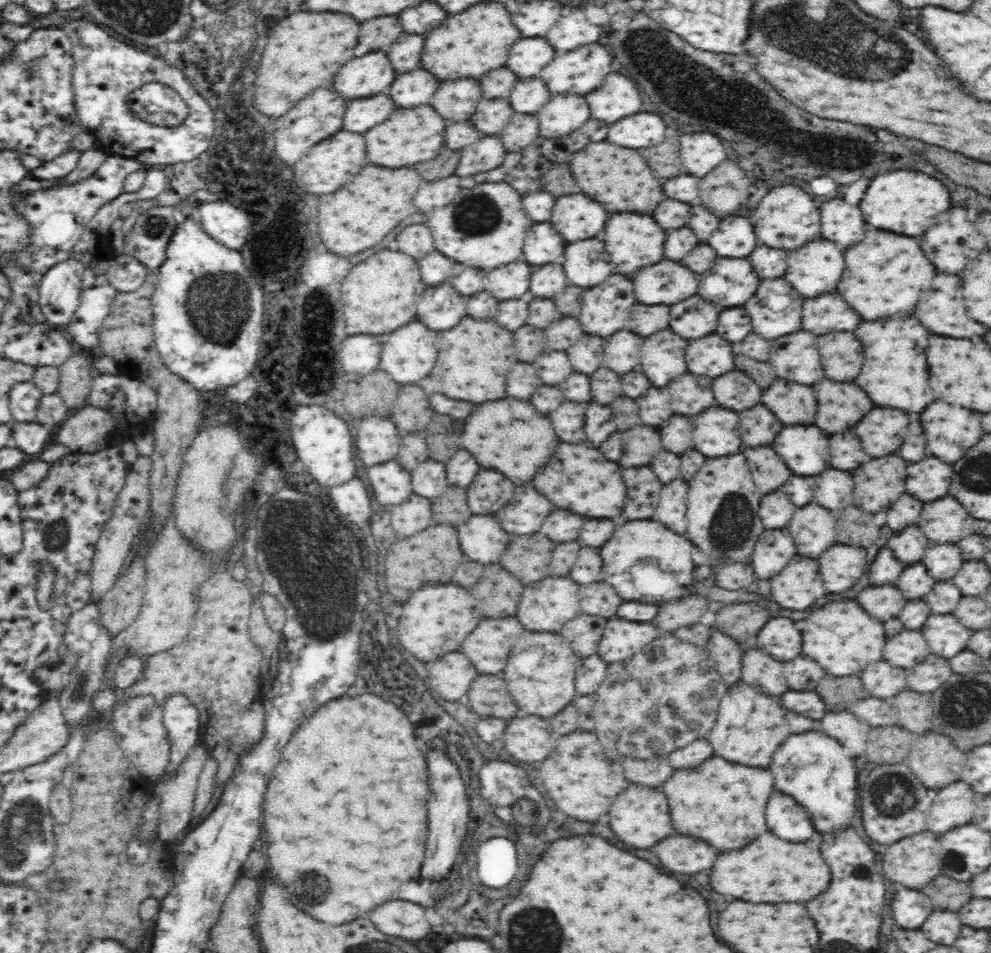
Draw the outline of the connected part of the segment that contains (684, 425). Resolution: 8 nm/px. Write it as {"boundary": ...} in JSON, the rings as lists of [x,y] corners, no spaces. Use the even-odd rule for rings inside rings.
{"boundary":[[[674,416],[660,426],[660,438],[666,451],[682,454],[688,448],[693,448],[692,424],[684,416]]]}

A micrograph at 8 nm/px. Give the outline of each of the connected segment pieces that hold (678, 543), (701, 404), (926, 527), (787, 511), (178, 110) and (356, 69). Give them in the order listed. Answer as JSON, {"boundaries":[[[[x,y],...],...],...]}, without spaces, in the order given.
{"boundaries":[[[[634,520],[616,526],[612,540],[608,540],[600,548],[600,556],[604,558],[604,566],[606,566],[602,570],[604,580],[612,584],[614,590],[624,600],[652,604],[670,598],[680,598],[692,590],[694,564],[690,558],[690,542],[684,536],[680,538],[660,522]]],[[[686,374],[672,380],[666,390],[670,392],[672,408],[676,414],[698,414],[710,406],[716,406],[714,394],[710,390],[712,380],[704,376]]],[[[950,496],[924,504],[920,516],[922,532],[934,542],[958,542],[972,532],[972,522],[964,506]]],[[[776,490],[772,494],[766,494],[762,498],[760,518],[764,522],[764,528],[784,528],[790,522],[794,512],[796,512],[796,506],[780,490]]],[[[152,82],[130,93],[128,109],[136,117],[156,126],[180,126],[188,116],[186,102],[164,84]]],[[[370,52],[340,68],[334,90],[344,98],[376,96],[394,82],[394,68],[384,52]]]]}

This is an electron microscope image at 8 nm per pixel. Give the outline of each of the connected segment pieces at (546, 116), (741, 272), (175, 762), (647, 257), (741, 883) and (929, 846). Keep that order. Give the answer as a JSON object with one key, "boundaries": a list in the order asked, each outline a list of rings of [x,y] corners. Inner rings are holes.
{"boundaries":[[[[580,94],[552,96],[535,114],[540,120],[540,134],[546,138],[566,136],[590,120],[588,102]]],[[[718,258],[714,266],[702,274],[698,294],[702,298],[718,298],[716,304],[732,308],[742,306],[758,288],[760,280],[744,258]]],[[[176,694],[162,707],[162,722],[170,737],[170,762],[162,777],[171,775],[199,740],[199,712],[186,697]]],[[[614,214],[610,216],[606,228],[604,228],[602,240],[606,244],[606,250],[612,258],[612,262],[616,264],[618,272],[624,274],[626,278],[632,278],[634,272],[638,272],[644,266],[652,266],[660,260],[664,260],[664,242],[666,242],[666,234],[662,230],[662,226],[644,214]],[[634,234],[634,236],[630,236]]],[[[766,832],[760,836],[760,840],[748,844],[742,850],[720,854],[712,868],[710,882],[716,892],[734,896],[744,902],[806,902],[822,894],[830,884],[830,868],[820,854],[821,842],[822,836],[817,832],[812,834],[808,842],[800,844],[784,842],[782,838],[776,838],[774,834]]],[[[920,832],[908,836],[890,846],[882,860],[882,872],[888,880],[906,888],[924,888],[934,877],[940,875],[942,864],[934,864],[939,843],[932,832]]]]}

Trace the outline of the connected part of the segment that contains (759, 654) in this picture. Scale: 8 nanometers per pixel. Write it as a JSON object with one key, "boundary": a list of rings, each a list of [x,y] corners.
{"boundary":[[[746,648],[743,651],[741,663],[741,680],[746,684],[756,686],[758,690],[762,690],[764,694],[770,694],[770,696],[788,692],[788,686],[780,686],[780,684],[784,684],[784,664],[782,662],[776,662],[762,650]]]}

